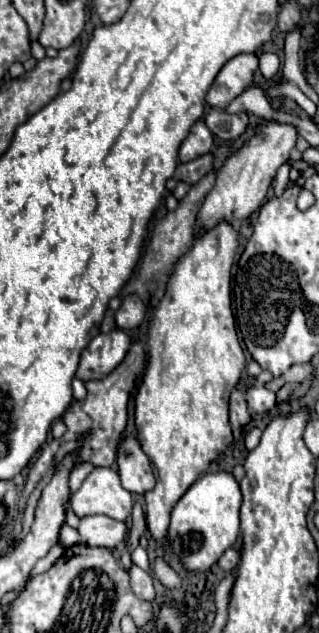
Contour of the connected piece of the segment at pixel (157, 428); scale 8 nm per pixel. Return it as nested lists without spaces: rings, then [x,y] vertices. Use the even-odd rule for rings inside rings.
[[[221,222],[205,236],[197,238],[191,250],[177,262],[167,284],[165,298],[153,310],[149,320],[149,362],[135,398],[135,426],[137,438],[143,446],[143,452],[149,456],[153,474],[157,478],[155,488],[145,492],[145,518],[147,528],[159,546],[167,542],[169,516],[177,500],[201,474],[211,468],[213,462],[223,456],[233,442],[229,426],[229,394],[237,386],[245,368],[245,354],[237,340],[232,311],[231,269],[236,253],[237,232],[227,222]]]

